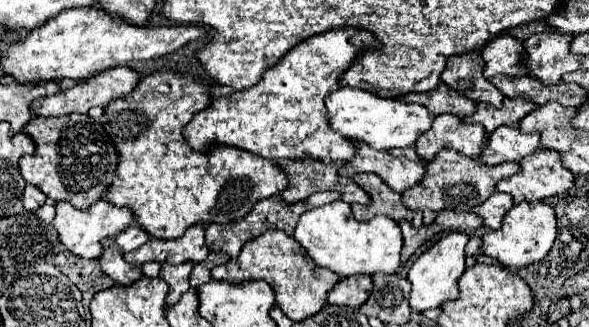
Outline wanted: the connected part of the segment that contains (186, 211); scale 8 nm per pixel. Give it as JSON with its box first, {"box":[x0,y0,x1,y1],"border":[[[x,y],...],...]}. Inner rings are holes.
{"box":[105,69,289,239],"border":[[[163,69],[143,77],[131,95],[119,97],[105,107],[105,131],[119,149],[117,179],[113,179],[113,185],[107,191],[107,201],[119,207],[131,207],[135,221],[157,239],[177,239],[195,223],[229,223],[241,219],[259,199],[281,193],[289,183],[283,169],[277,169],[273,161],[253,157],[253,153],[245,153],[245,149],[213,145],[209,153],[197,153],[189,147],[183,137],[183,129],[197,111],[211,103],[211,89],[213,85],[203,77],[193,77],[191,73],[181,73],[175,69]]]}

